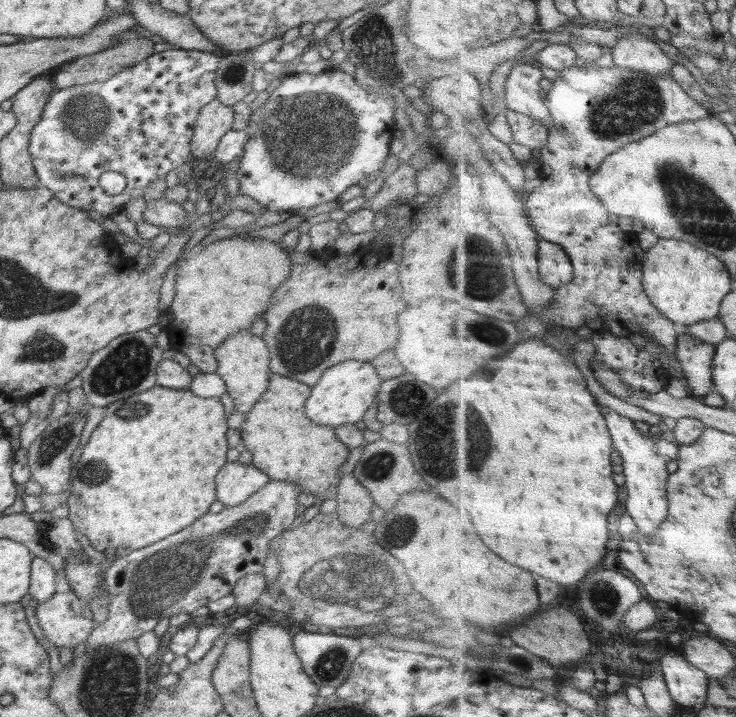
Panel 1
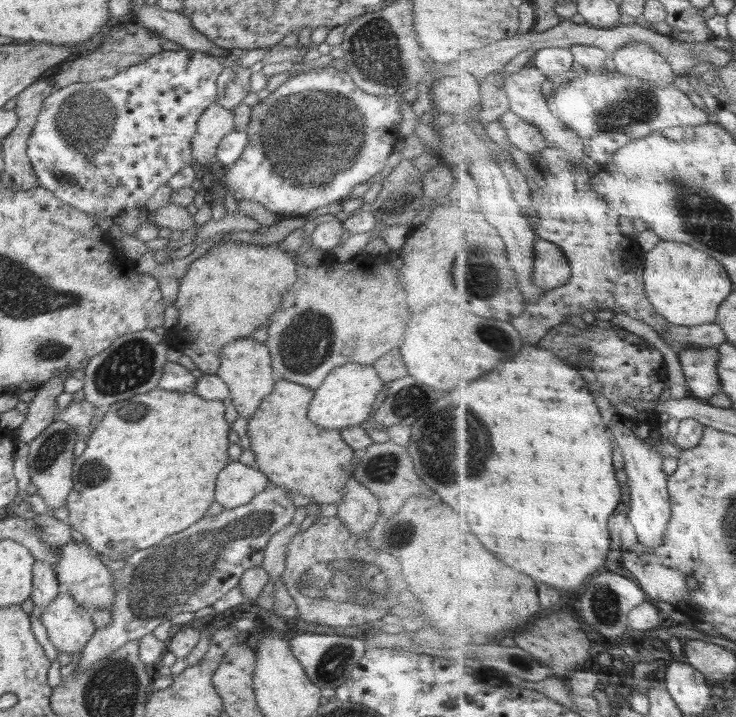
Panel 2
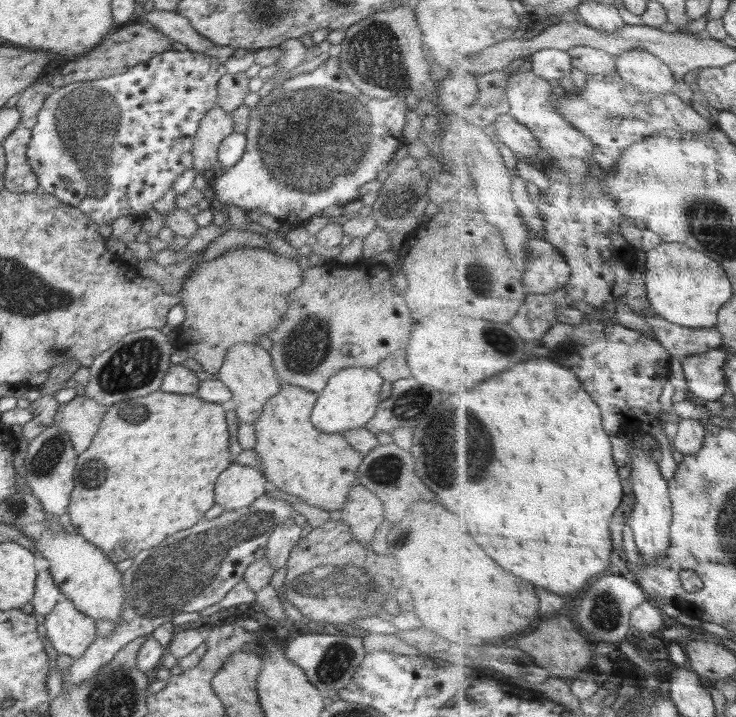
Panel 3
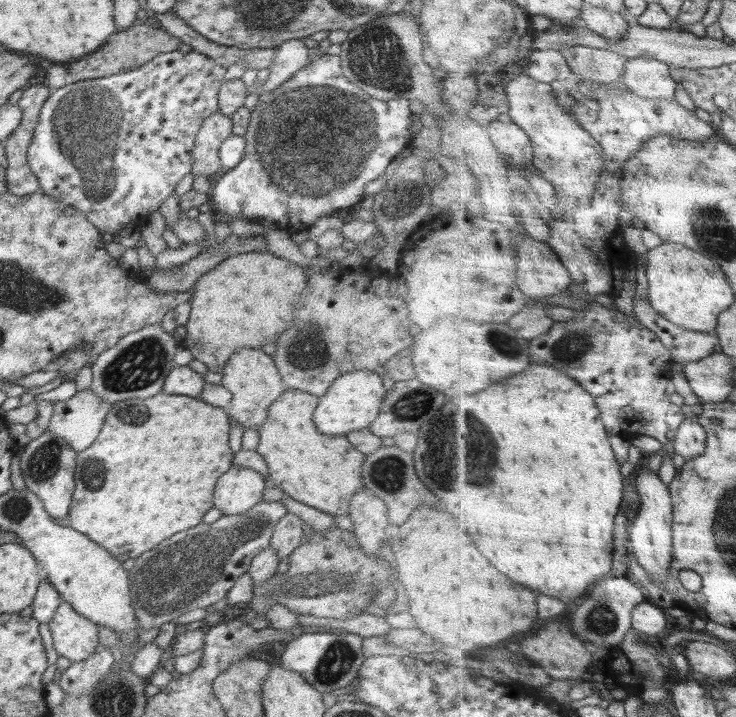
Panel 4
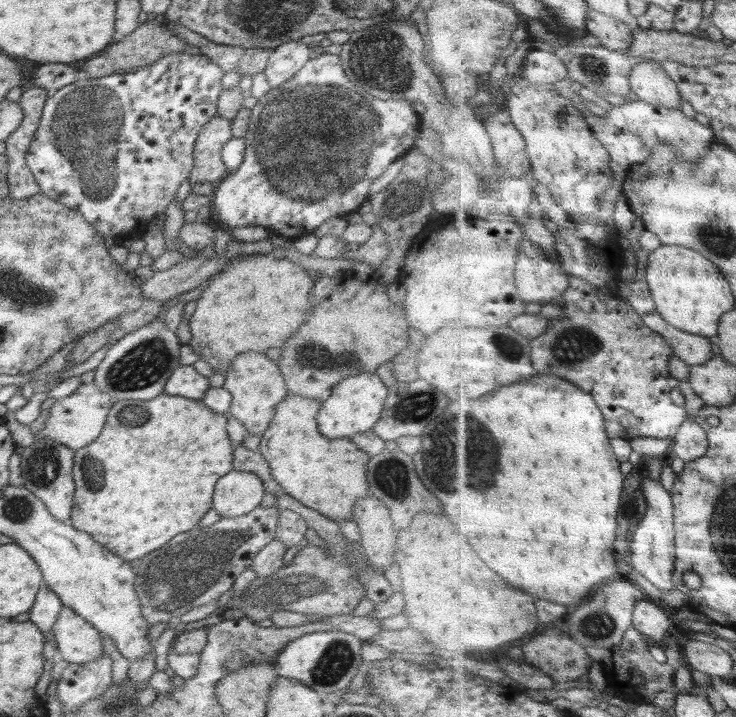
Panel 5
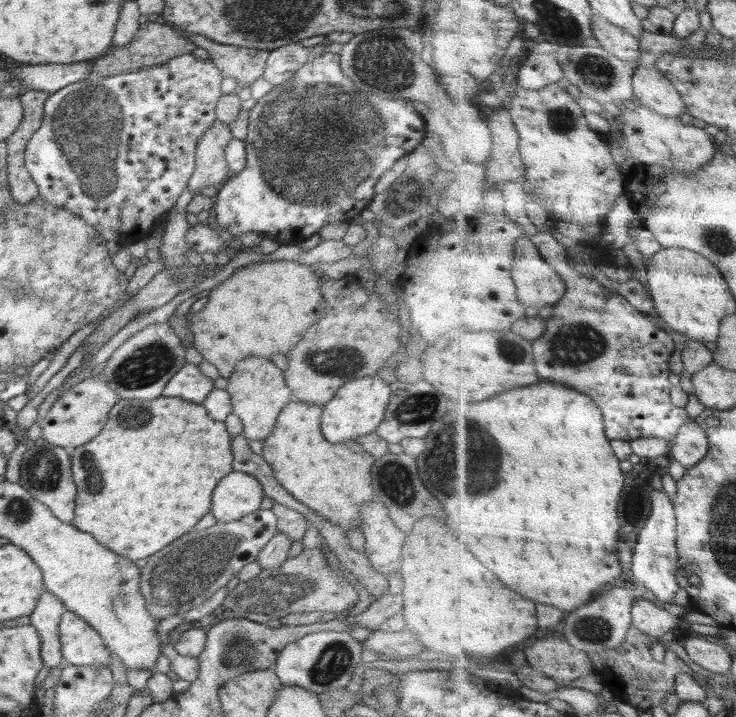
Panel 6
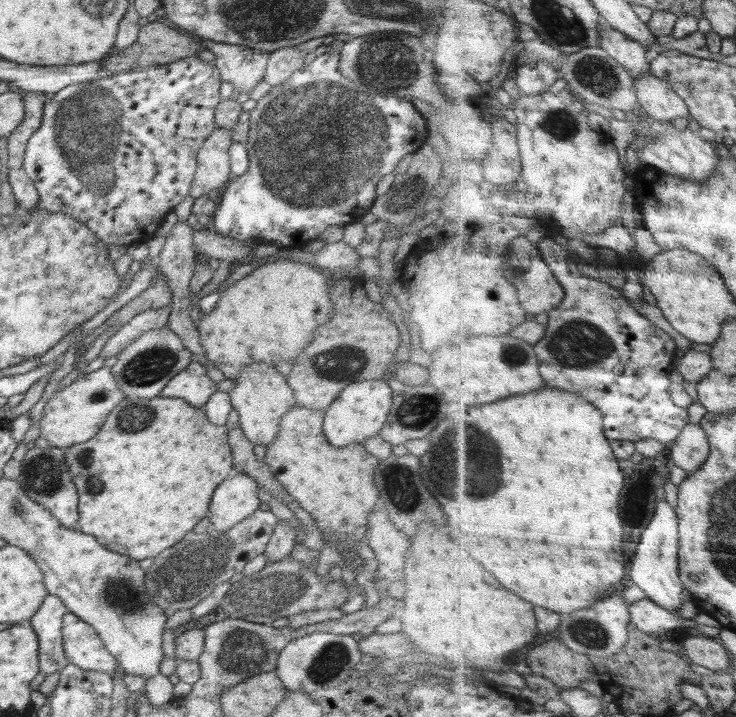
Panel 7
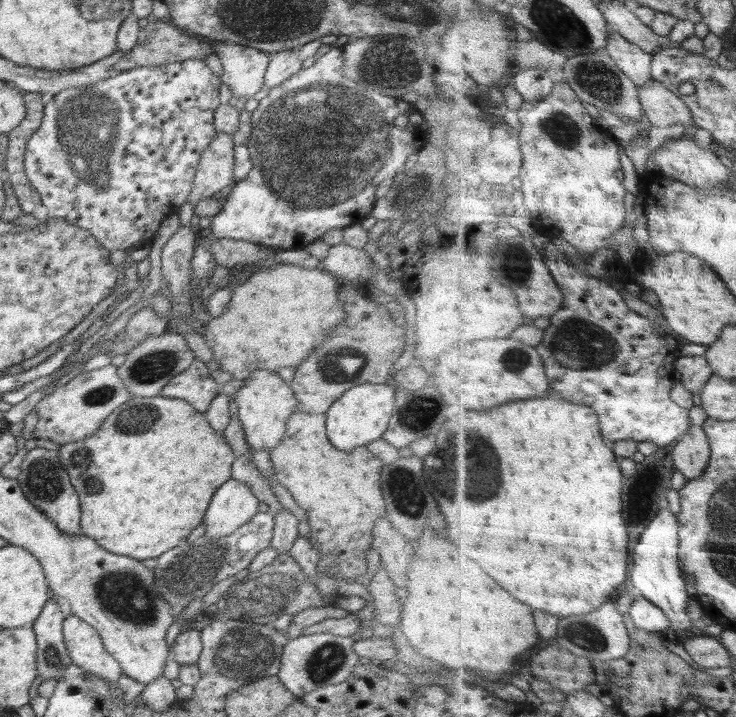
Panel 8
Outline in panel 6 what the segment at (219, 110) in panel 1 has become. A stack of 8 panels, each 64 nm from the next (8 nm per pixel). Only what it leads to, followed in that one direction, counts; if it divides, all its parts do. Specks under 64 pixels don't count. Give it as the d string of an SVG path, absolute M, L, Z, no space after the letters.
M218 121L202 134L196 148L196 168L188 182L190 192L197 194L203 188L220 187L233 175L226 163L226 146L232 140L229 126Z

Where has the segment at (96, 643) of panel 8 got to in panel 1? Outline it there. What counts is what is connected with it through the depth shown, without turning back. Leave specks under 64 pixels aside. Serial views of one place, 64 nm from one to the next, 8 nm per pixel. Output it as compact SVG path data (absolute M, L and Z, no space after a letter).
M72 590L66 593L54 593L50 600L46 600L46 603L35 604L35 610L44 638L53 647L60 647L60 649L74 649L80 643L86 642L96 626L96 623L91 619L92 614L89 604L78 599L78 596Z

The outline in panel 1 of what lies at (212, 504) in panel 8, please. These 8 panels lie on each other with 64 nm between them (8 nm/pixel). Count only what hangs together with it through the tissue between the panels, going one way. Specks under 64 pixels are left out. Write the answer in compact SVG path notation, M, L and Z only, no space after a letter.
M227 462L216 474L217 500L224 506L238 506L261 489L271 478L252 464Z

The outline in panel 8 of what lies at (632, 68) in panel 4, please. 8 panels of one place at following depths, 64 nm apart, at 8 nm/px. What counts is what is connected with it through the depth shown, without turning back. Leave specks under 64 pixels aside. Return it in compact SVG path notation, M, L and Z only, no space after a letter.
M654 79L639 89L640 100L652 125L668 128L681 124L685 129L697 125L689 104L665 84Z

